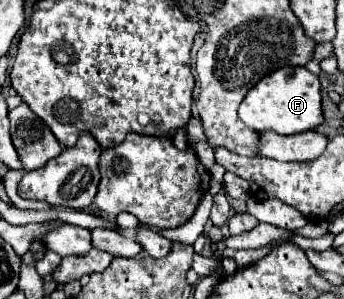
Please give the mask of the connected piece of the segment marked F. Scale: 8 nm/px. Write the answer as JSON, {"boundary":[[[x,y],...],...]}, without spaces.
{"boundary":[[[301,66],[275,70],[247,92],[245,100],[239,106],[239,118],[255,132],[273,130],[277,134],[289,136],[315,130],[323,122],[319,78]]]}

